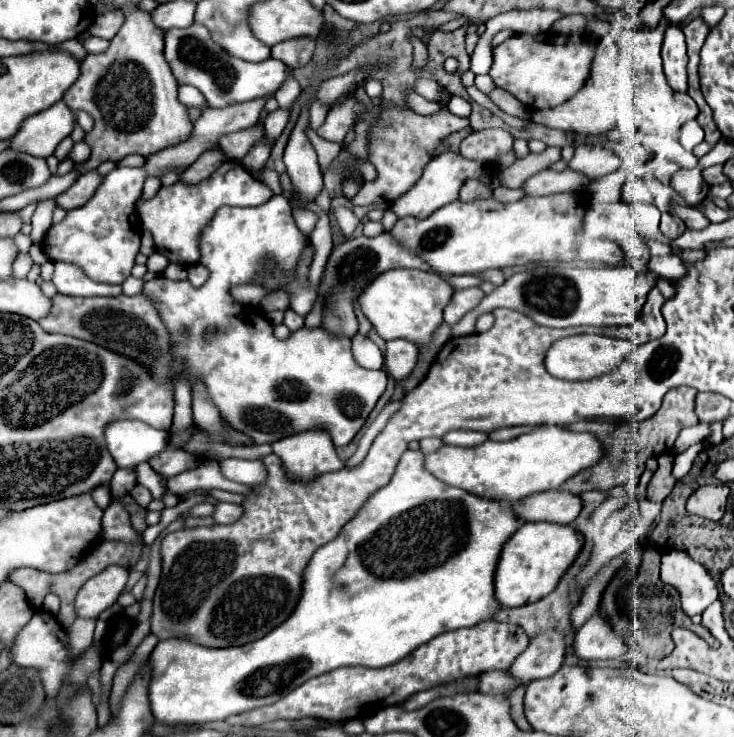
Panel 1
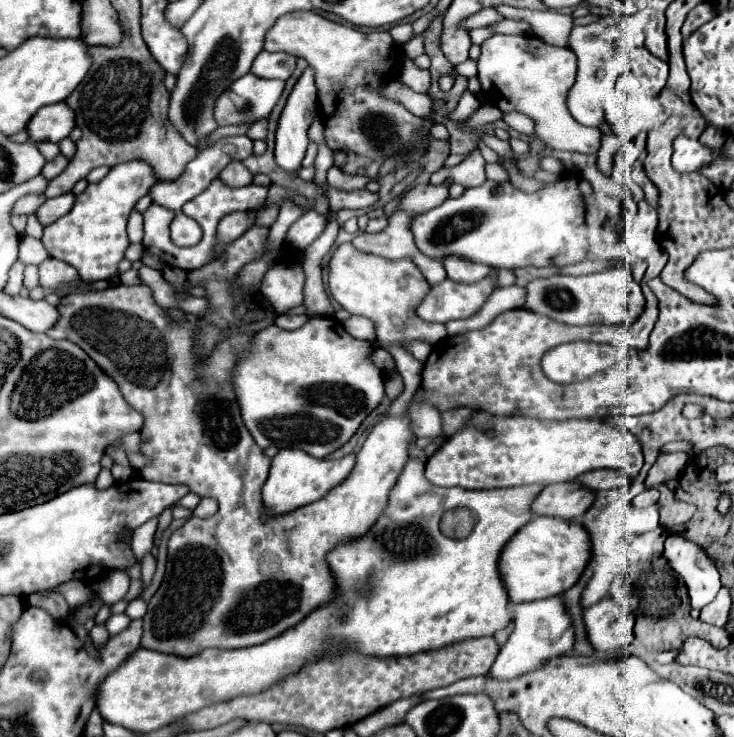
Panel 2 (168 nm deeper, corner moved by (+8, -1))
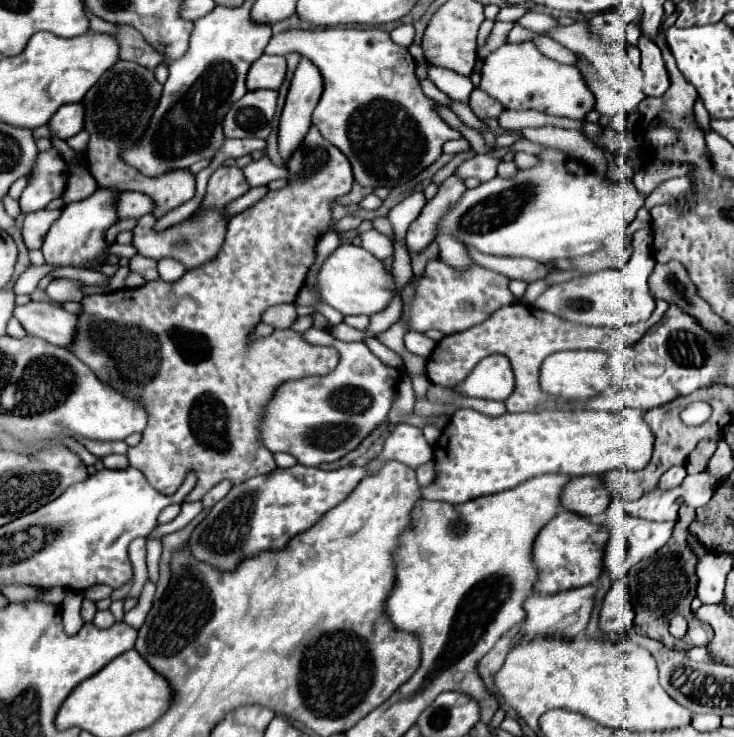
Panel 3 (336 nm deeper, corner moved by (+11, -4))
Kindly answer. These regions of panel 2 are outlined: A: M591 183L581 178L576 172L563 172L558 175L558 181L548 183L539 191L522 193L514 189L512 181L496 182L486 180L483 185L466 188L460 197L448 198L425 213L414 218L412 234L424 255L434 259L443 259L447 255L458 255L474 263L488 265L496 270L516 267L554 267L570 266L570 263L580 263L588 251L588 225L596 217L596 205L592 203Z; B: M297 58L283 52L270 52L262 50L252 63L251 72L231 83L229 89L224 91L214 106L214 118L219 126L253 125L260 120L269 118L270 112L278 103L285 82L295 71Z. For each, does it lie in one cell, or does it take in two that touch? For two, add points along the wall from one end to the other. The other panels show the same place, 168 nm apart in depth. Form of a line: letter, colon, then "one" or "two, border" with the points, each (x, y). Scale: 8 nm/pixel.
A: one
B: two, border (250, 72), (262, 78), (278, 78), (284, 82)

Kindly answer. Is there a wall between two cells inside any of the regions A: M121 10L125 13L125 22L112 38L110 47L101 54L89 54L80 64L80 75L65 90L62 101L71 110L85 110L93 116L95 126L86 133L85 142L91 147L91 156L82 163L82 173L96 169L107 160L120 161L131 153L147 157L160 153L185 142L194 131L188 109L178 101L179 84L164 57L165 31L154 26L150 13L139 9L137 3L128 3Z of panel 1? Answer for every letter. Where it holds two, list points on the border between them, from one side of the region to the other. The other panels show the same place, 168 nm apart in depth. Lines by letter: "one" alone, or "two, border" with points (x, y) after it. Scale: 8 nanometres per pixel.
A: one

